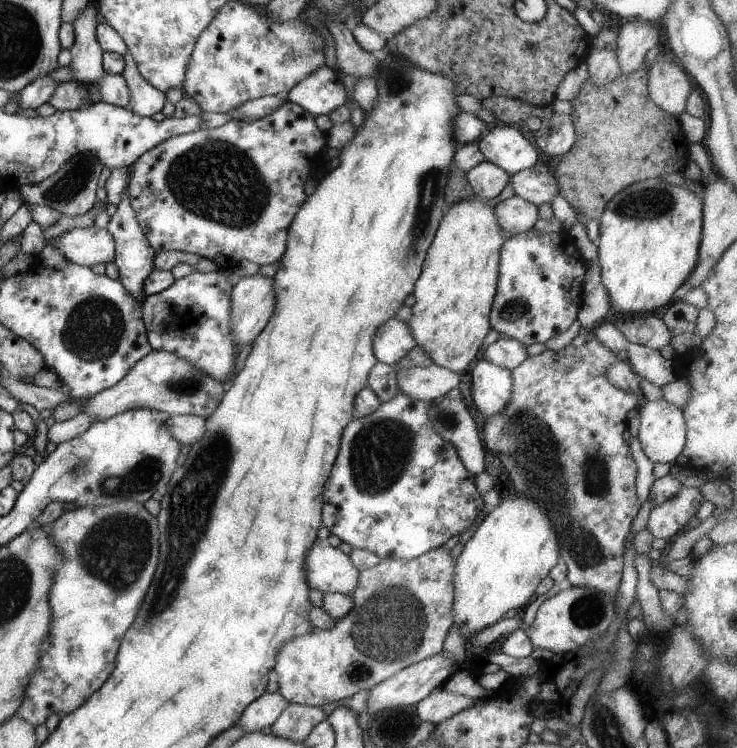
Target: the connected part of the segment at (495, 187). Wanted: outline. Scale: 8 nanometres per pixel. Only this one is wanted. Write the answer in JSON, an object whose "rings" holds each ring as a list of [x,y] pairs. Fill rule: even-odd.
{"rings":[[[483,160],[477,166],[473,166],[469,172],[466,173],[467,184],[471,188],[471,192],[477,199],[487,201],[497,197],[497,195],[507,185],[509,174],[505,170],[501,170],[495,164]]]}

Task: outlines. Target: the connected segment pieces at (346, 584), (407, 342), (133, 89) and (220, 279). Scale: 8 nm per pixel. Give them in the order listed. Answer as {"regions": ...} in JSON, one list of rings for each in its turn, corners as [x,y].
{"regions":[[[[317,540],[303,562],[305,582],[309,589],[322,594],[351,594],[357,584],[357,568],[339,548]]],[[[393,317],[383,322],[373,334],[373,356],[382,364],[395,366],[413,346],[416,344],[409,328]]],[[[125,52],[124,68],[120,76],[123,78],[129,90],[129,103],[125,108],[131,110],[133,114],[141,116],[141,118],[149,118],[153,114],[161,111],[166,99],[164,94],[152,88],[140,75],[129,56],[129,52]]],[[[193,269],[189,276],[175,280],[166,290],[145,297],[140,306],[149,347],[187,360],[193,368],[201,370],[215,382],[228,386],[239,352],[229,336],[229,294],[232,286],[232,279],[217,270],[204,274]]]]}

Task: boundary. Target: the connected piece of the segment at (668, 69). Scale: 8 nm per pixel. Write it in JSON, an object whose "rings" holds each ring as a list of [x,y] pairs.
{"rings":[[[664,51],[661,58],[647,68],[647,72],[651,102],[663,112],[678,117],[684,111],[687,96],[692,90],[687,74],[668,51]]]}

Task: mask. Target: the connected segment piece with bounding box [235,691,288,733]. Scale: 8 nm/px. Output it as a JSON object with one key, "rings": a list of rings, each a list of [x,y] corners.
{"rings":[[[264,691],[256,700],[245,706],[241,716],[235,720],[235,726],[241,728],[241,732],[259,732],[262,728],[271,727],[287,706],[285,698],[278,692],[268,694]]]}

